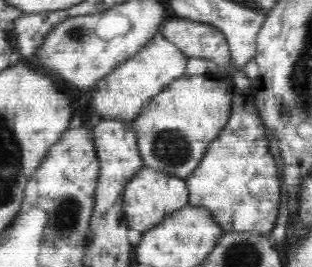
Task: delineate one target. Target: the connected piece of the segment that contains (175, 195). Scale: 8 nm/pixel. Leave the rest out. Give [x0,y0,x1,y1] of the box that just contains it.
[123,167,189,231]

